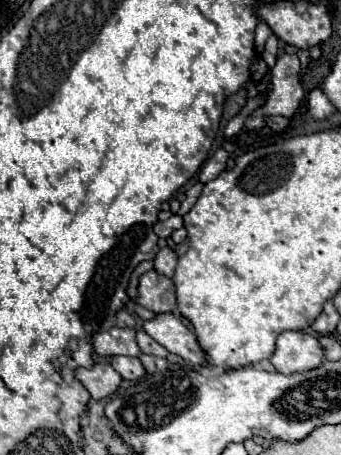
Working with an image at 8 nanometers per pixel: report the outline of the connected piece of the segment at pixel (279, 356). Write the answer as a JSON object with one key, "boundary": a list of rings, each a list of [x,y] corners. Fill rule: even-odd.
{"boundary":[[[299,330],[279,334],[275,352],[271,356],[271,364],[281,374],[305,372],[309,368],[317,368],[321,360],[325,360],[325,356],[319,346],[319,340]]]}

